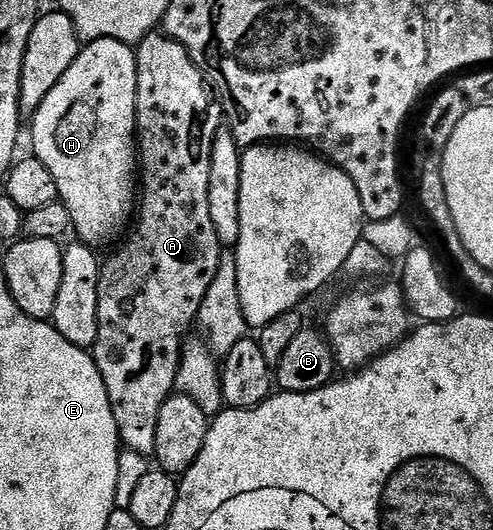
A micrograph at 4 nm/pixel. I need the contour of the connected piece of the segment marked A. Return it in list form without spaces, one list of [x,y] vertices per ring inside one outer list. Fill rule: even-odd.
[[[154,33],[136,44],[135,50],[137,53],[137,146],[139,148],[139,210],[135,215],[137,232],[134,233],[133,239],[127,240],[109,260],[106,258],[101,264],[99,333],[95,345],[91,348],[91,354],[103,377],[103,385],[107,385],[107,397],[113,406],[115,425],[121,438],[122,448],[149,457],[152,456],[155,449],[155,429],[159,425],[159,409],[163,401],[167,401],[169,396],[174,394],[177,385],[177,370],[181,364],[183,340],[190,334],[188,333],[189,326],[193,327],[198,322],[200,303],[205,298],[211,281],[215,280],[223,252],[219,237],[215,233],[215,224],[211,222],[211,212],[207,201],[207,177],[211,177],[211,145],[217,136],[218,127],[222,126],[223,115],[217,109],[209,111],[211,91],[207,86],[205,74],[195,65],[195,61],[191,61],[184,45],[175,42],[164,33]]]

